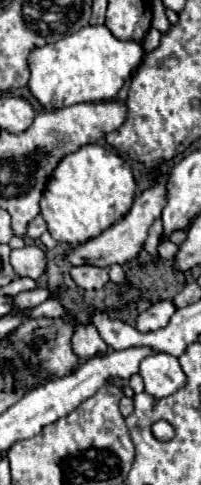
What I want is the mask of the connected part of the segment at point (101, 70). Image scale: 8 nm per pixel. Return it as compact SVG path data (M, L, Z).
M85 26L79 32L65 36L55 44L35 48L29 54L31 78L27 88L45 110L57 110L79 102L113 100L123 82L131 76L131 70L141 64L143 54L139 42L115 40L107 26Z

